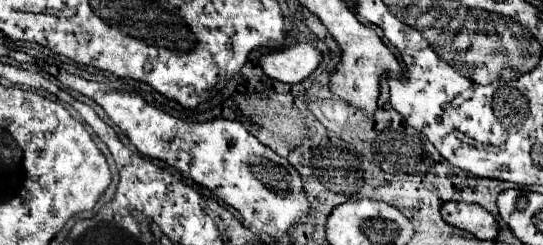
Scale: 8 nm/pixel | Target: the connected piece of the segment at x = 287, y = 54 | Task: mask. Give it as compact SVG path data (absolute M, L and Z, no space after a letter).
M296 42L282 50L260 56L260 66L264 74L274 80L286 84L298 84L316 70L320 60L322 54L312 44Z

